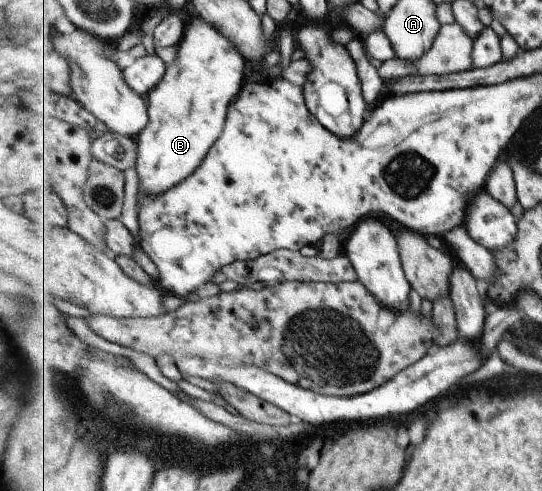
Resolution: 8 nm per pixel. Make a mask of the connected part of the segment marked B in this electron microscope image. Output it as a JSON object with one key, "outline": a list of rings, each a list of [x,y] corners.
{"outline":[[[205,18],[190,20],[176,50],[177,57],[167,67],[163,80],[146,97],[149,124],[137,137],[138,196],[159,196],[200,168],[223,134],[229,106],[240,96],[245,82],[245,56]]]}

